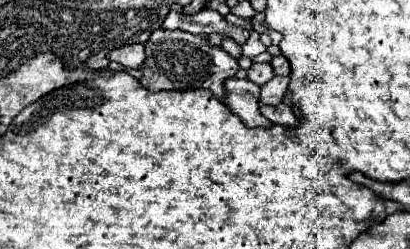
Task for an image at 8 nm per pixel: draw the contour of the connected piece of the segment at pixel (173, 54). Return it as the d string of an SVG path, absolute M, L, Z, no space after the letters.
M158 29L150 35L146 47L146 61L142 63L142 87L148 91L164 91L164 89L208 89L214 97L224 97L224 81L234 77L238 71L238 61L232 59L224 49L216 49L208 43L204 35L190 35L186 31L166 31Z

